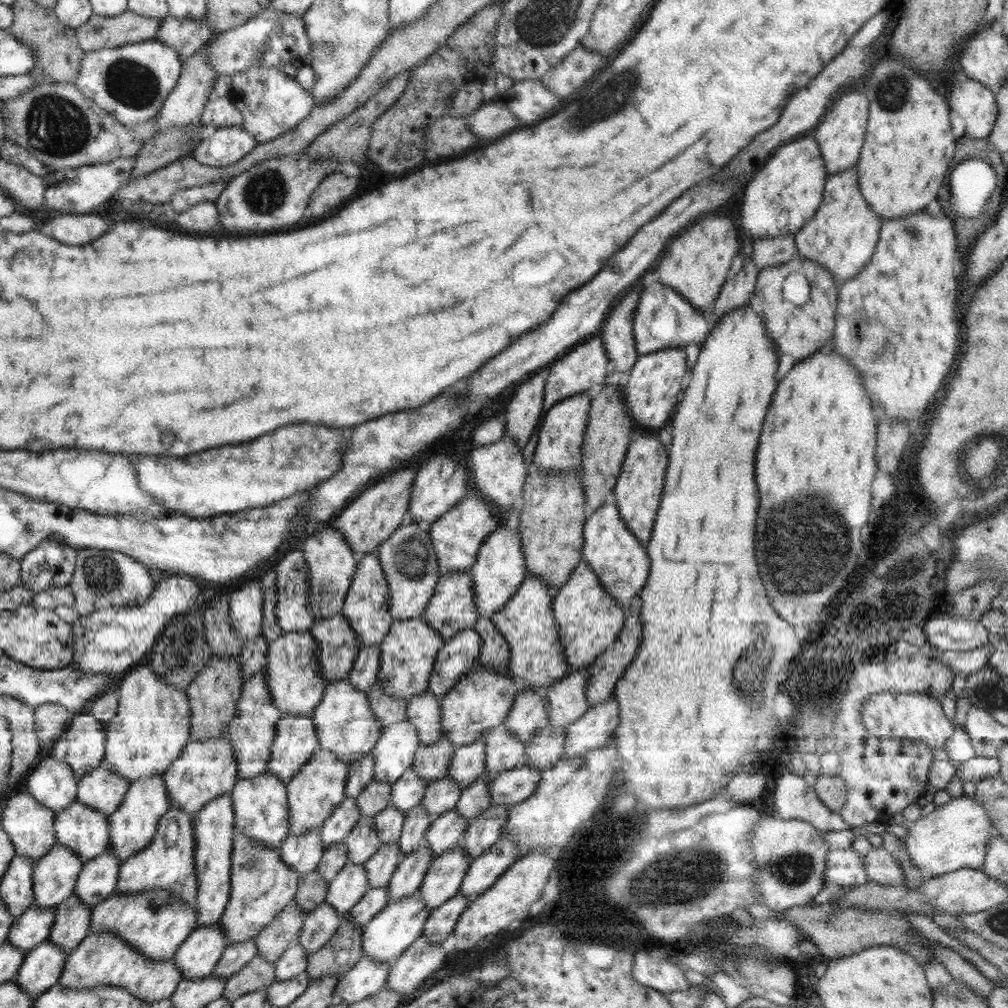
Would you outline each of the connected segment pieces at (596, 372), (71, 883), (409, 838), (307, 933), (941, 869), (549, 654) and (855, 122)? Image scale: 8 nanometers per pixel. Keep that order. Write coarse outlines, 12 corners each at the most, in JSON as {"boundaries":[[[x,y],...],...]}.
{"boundaries":[[[600,334],[551,363],[542,412],[608,374]],[[59,844],[33,864],[33,906],[72,895],[83,864]],[[421,804],[406,814],[399,849],[408,854],[425,840],[432,822]],[[322,903],[306,914],[298,943],[308,955],[332,938],[341,918]],[[951,799],[908,823],[926,876],[980,869],[996,832],[986,809]],[[530,574],[490,616],[522,692],[566,677],[554,594]],[[846,89],[814,138],[828,176],[858,163],[869,119],[864,93]]]}

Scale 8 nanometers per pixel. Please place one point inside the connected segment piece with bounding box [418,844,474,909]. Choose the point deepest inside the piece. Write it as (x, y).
(442, 880)

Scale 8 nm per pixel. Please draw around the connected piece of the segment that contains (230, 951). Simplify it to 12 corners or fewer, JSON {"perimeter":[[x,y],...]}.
{"perimeter":[[253,937],[224,949],[211,976],[230,978],[258,953]]}

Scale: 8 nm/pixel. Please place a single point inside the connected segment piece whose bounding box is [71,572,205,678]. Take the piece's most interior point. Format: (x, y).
(108, 641)

